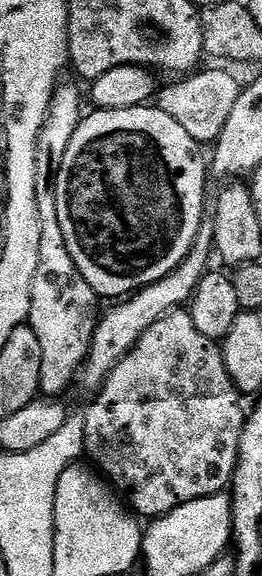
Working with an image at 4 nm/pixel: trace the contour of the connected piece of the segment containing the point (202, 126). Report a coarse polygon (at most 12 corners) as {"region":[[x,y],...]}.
{"region":[[199,71],[158,91],[161,111],[212,145],[242,83]]}

